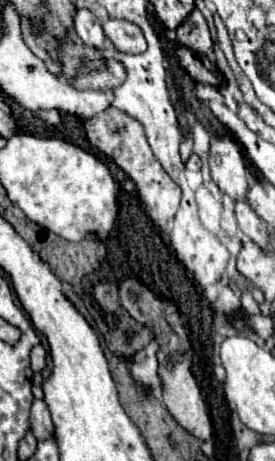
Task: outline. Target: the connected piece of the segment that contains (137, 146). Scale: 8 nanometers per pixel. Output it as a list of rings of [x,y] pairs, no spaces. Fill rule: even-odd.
[[[108,107],[102,113],[90,117],[84,121],[84,131],[88,141],[102,153],[106,153],[108,157],[114,159],[114,163],[118,167],[122,167],[132,181],[136,183],[136,189],[142,197],[142,201],[146,203],[152,221],[158,225],[160,231],[166,229],[168,221],[174,217],[178,203],[180,203],[180,187],[170,179],[170,175],[162,169],[162,165],[156,161],[146,135],[144,135],[144,127],[138,119],[130,117],[128,113],[116,109],[116,107]]]

